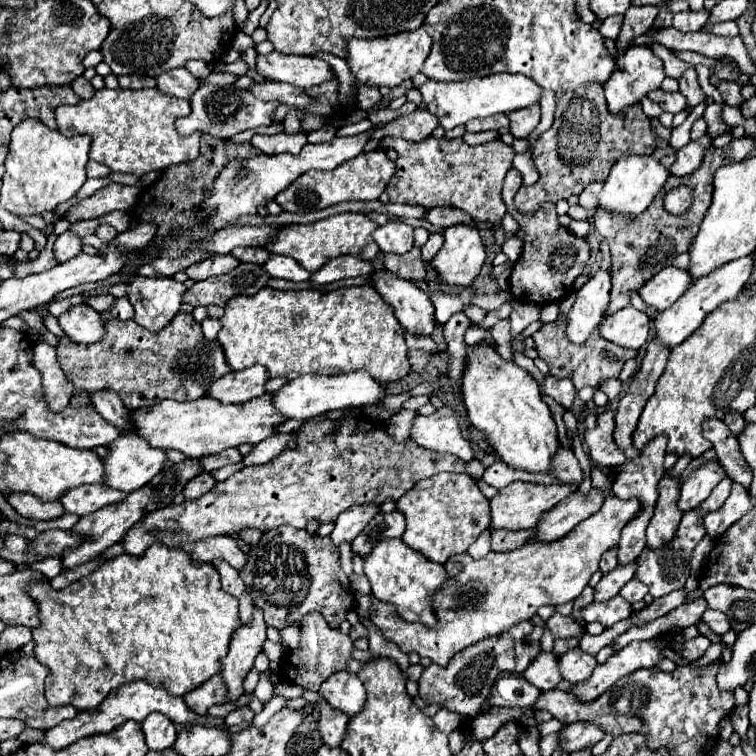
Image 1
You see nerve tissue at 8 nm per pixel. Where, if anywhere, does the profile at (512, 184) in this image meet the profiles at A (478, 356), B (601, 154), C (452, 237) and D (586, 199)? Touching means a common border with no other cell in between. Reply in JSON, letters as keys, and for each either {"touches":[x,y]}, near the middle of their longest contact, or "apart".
{"A":"apart","B":{"touches":[522,212]},"C":"apart","D":"apart"}

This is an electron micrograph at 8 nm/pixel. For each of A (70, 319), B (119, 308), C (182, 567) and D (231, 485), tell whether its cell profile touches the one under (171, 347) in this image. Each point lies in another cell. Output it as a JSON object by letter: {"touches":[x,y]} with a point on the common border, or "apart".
{"A":{"touches":[89,343]},"B":{"touches":[122,319]},"C":"apart","D":"apart"}

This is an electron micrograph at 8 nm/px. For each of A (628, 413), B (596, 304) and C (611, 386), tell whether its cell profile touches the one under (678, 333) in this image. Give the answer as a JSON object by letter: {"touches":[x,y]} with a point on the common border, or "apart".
{"A":{"touches":[661,343]},"B":"apart","C":"apart"}

